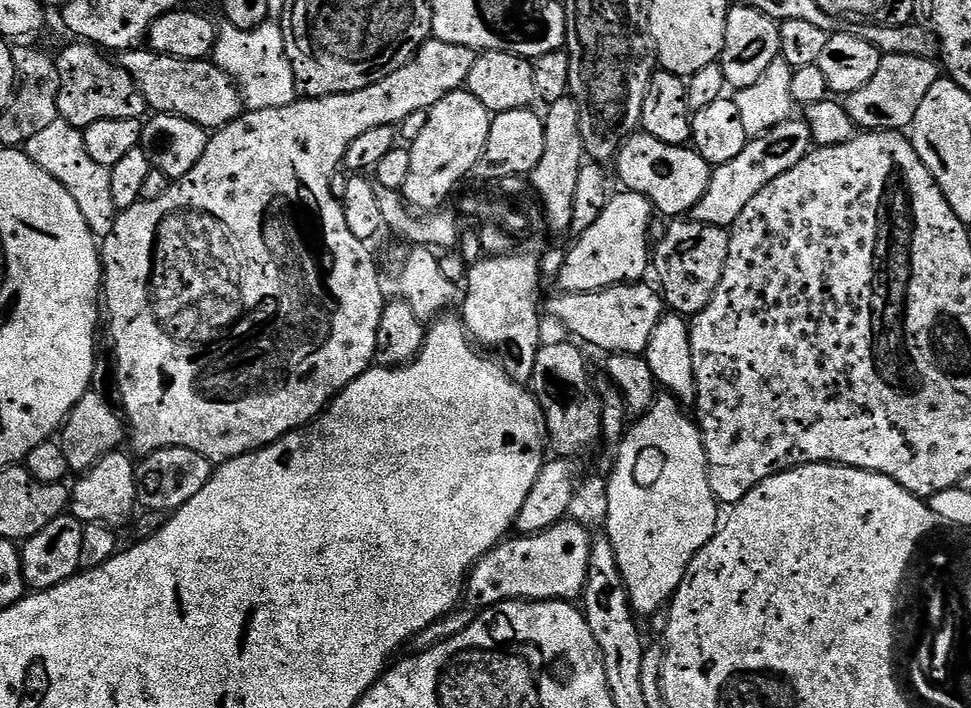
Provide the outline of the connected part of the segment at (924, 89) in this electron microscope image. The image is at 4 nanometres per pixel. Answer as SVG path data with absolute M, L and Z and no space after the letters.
M884 56L878 70L874 70L874 78L862 86L862 90L852 92L846 97L846 111L851 120L864 130L908 130L914 122L914 114L918 114L918 106L922 106L922 98L934 86L938 78L937 65L931 60L910 58L909 56Z

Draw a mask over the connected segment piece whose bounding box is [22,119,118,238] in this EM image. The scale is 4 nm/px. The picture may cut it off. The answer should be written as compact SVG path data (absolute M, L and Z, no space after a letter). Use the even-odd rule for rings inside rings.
M55 120L50 122L50 126L46 126L46 130L38 130L34 138L23 144L22 150L28 155L30 162L34 162L34 166L42 166L42 170L46 170L50 178L62 182L62 186L70 190L70 198L78 202L78 210L82 210L82 218L86 218L93 236L103 238L110 234L110 230L114 230L118 213L114 197L110 194L112 170L98 166L98 162L90 158L81 129L65 120Z

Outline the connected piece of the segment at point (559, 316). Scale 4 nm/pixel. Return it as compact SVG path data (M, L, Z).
M647 283L619 284L613 288L603 288L597 292L566 292L555 294L548 300L548 312L556 320L561 320L577 341L585 345L593 344L601 348L604 354L613 352L638 352L647 353L650 334L654 334L654 326L658 324L661 316L665 315L666 305L661 293L655 287L647 288Z

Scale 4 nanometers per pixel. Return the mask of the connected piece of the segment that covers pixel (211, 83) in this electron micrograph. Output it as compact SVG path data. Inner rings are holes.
M133 50L123 53L122 63L153 113L174 114L206 130L215 130L234 122L245 111L245 100L237 84L211 59L183 60L164 52Z

